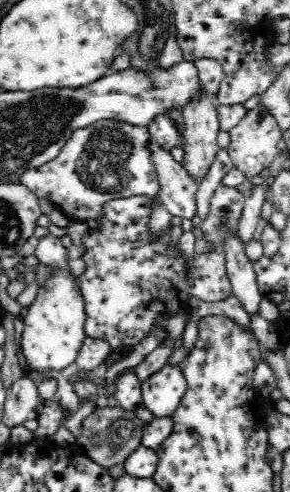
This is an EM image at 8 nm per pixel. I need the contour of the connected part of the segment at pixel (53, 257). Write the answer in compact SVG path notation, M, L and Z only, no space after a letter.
M48 234L39 238L34 254L40 263L43 263L45 267L51 269L51 277L43 281L43 285L41 285L39 291L37 291L35 301L31 303L27 315L24 317L25 328L21 337L22 358L25 368L29 370L47 373L51 370L61 372L77 360L84 342L87 339L85 327L87 324L86 300L82 293L79 276L75 275L75 273L71 271L71 267L69 267L69 259L71 259L75 253L69 252L69 250L67 251L57 236Z

